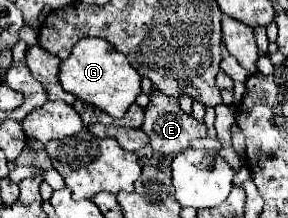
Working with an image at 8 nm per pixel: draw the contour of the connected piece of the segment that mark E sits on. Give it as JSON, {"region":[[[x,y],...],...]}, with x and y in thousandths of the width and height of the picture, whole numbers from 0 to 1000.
{"region":[[[535,404],[528,431],[521,431],[521,477],[507,486],[507,532],[500,532],[493,596],[521,633],[528,688],[542,688],[556,706],[618,706],[618,697],[660,679],[660,661],[674,642],[694,642],[694,633],[722,624],[722,596],[715,596],[708,560],[688,560],[667,523],[646,523],[625,495],[618,450],[576,440],[549,404]]]}

